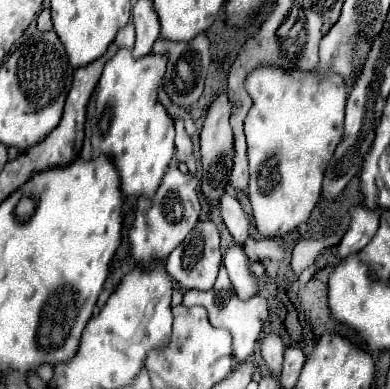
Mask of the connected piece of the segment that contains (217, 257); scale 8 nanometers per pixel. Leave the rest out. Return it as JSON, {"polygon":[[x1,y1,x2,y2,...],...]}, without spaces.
{"polygon":[[211,220,197,222,197,226,187,234,183,244,179,244,169,258,165,260,165,268,169,276,185,290,209,290,217,280,217,270,221,266,221,248,219,248,219,232]]}

